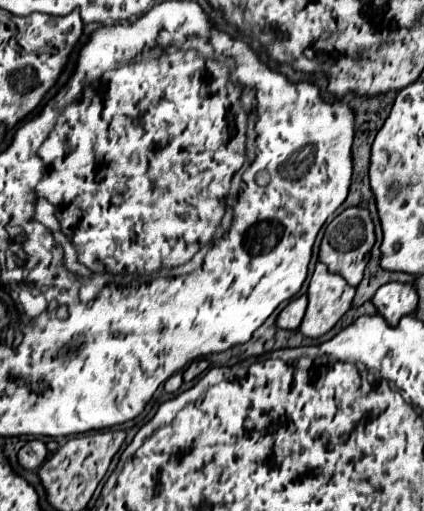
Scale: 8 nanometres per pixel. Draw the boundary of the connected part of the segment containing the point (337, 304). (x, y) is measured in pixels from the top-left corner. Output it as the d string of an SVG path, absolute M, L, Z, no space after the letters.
M317 263L307 289L307 313L299 331L311 339L321 337L347 313L353 295L355 287L351 287L341 275L329 273L323 263Z

